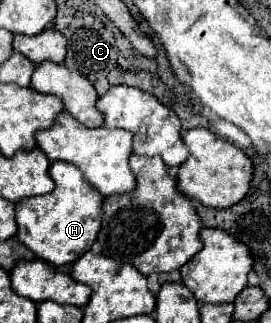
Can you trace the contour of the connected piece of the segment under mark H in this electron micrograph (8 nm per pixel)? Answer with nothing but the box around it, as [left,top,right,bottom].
[17,161,103,267]

